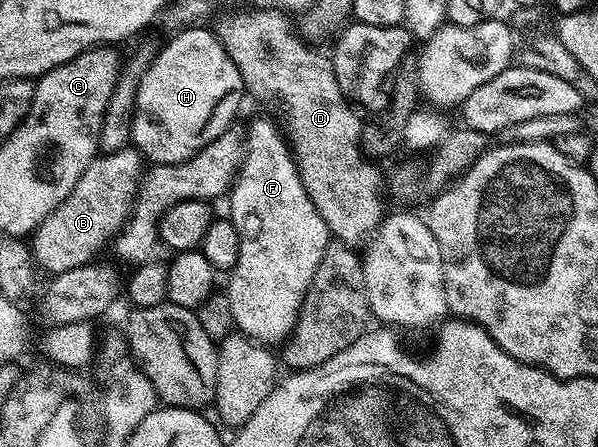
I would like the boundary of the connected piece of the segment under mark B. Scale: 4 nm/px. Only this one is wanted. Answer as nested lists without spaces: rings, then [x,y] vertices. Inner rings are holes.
[[[135,148],[104,152],[95,158],[86,168],[86,172],[82,172],[78,184],[74,184],[70,196],[66,196],[66,200],[62,200],[62,204],[58,204],[58,208],[54,208],[54,212],[50,212],[50,216],[46,216],[44,223],[31,235],[30,249],[35,265],[42,266],[49,270],[49,275],[55,276],[70,268],[87,266],[93,261],[97,257],[96,253],[107,242],[109,245],[128,225],[128,220],[132,217],[132,207],[136,205],[136,194],[140,191],[140,179],[145,170],[142,155]]]

